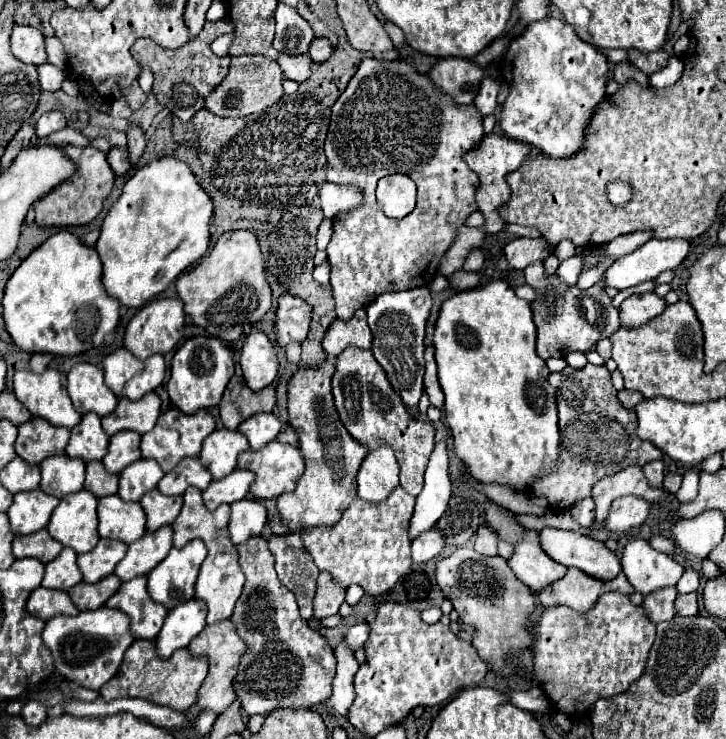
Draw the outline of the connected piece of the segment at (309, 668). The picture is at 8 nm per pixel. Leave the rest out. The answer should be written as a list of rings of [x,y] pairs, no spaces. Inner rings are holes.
[[[263,536],[249,538],[247,542],[237,546],[239,552],[239,566],[247,578],[243,592],[235,604],[231,622],[237,626],[237,634],[247,646],[247,652],[243,654],[239,662],[239,674],[233,684],[233,690],[237,698],[241,700],[241,708],[245,714],[269,714],[277,708],[291,708],[291,710],[309,710],[315,704],[325,702],[331,696],[331,682],[335,678],[335,656],[329,640],[321,636],[317,630],[309,628],[309,624],[301,618],[299,606],[293,598],[293,594],[281,586],[277,572],[273,568],[275,558],[267,548],[267,540]]]

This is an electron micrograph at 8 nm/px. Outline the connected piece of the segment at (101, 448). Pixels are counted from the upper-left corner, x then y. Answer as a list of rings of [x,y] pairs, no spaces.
[[[85,414],[83,420],[71,430],[71,440],[65,448],[65,454],[85,462],[101,460],[107,454],[107,444],[109,436],[105,436],[97,414]]]

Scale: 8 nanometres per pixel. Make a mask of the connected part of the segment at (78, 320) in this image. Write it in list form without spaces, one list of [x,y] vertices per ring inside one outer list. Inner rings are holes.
[[[61,230],[47,238],[21,266],[13,272],[5,286],[5,294],[1,300],[5,328],[23,352],[47,352],[53,356],[75,356],[97,348],[103,344],[105,336],[117,328],[119,322],[119,302],[109,298],[101,286],[101,260],[95,248],[87,248],[77,236],[67,230]]]

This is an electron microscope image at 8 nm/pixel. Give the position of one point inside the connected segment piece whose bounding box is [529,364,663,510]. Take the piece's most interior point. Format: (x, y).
(598, 437)

